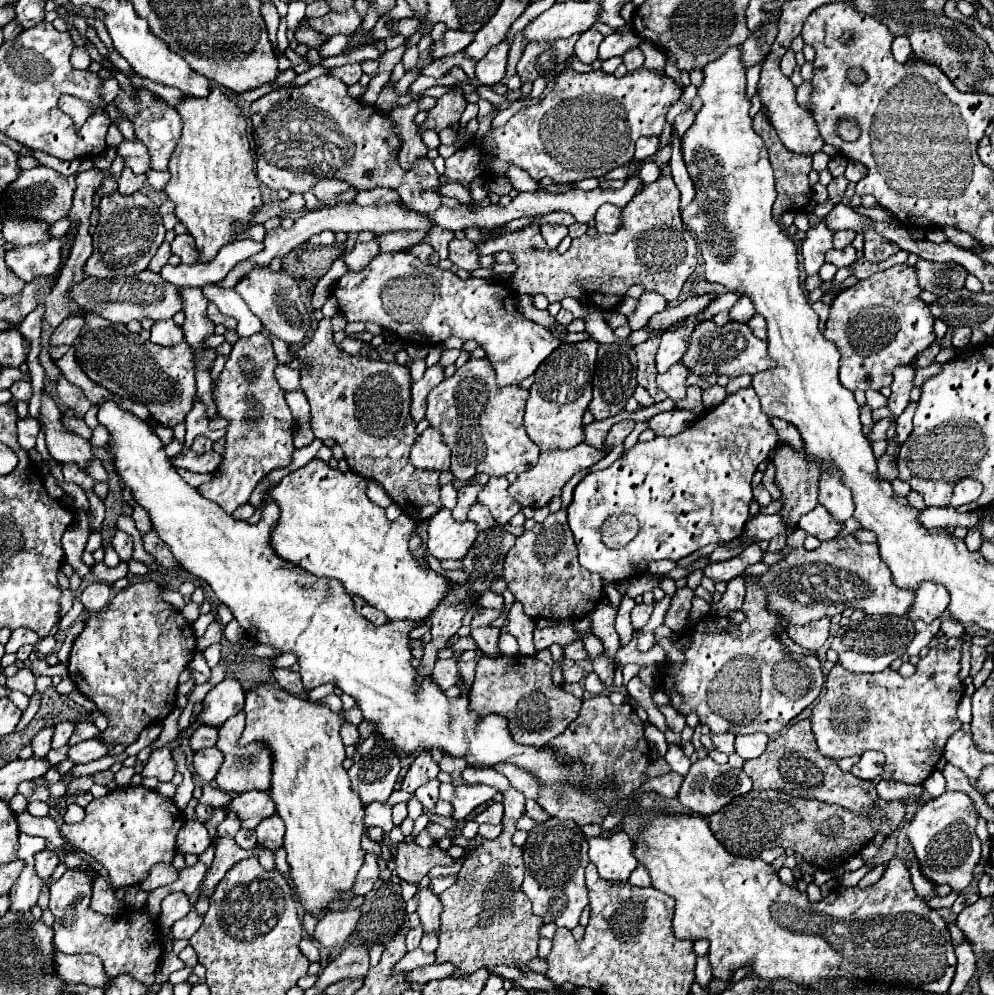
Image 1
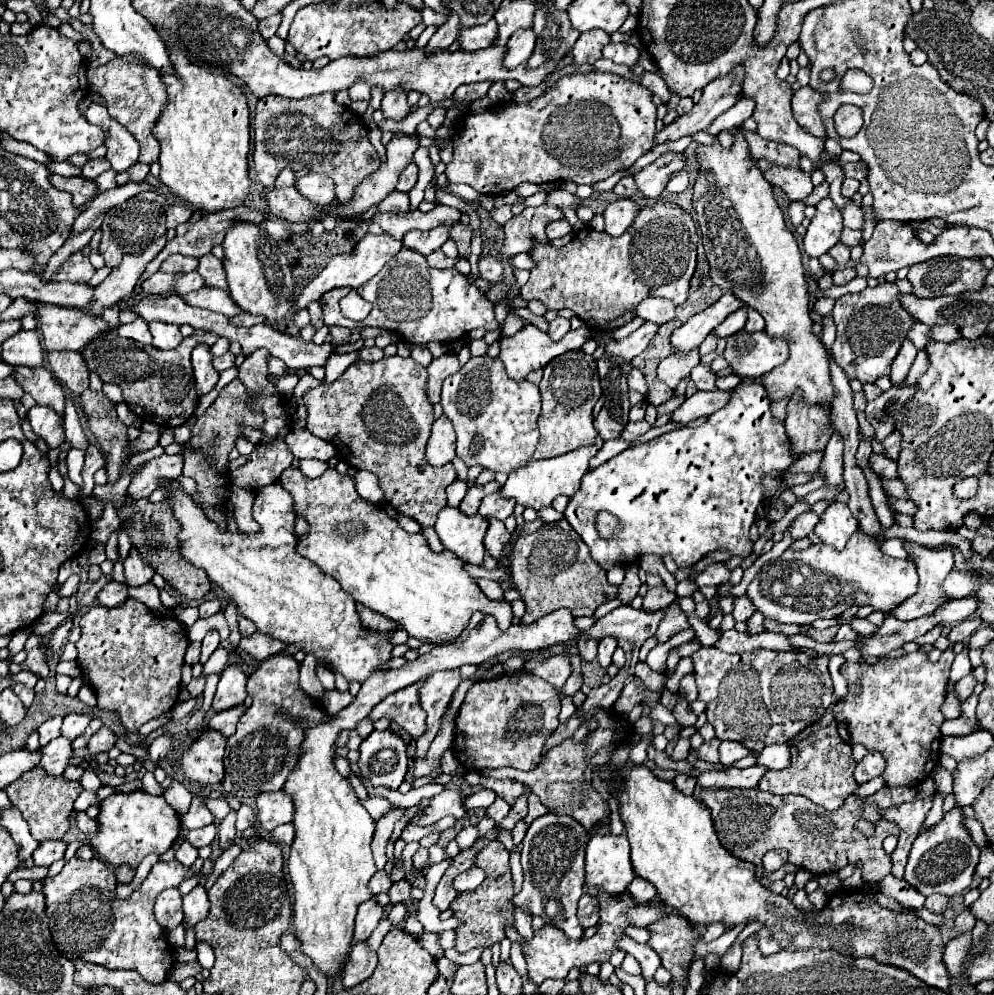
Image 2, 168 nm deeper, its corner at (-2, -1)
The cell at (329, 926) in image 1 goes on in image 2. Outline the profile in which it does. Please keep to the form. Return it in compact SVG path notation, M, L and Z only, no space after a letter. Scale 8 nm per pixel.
M368 900L364 904L358 906L358 916L356 916L356 926L354 926L354 936L352 936L352 944L358 944L362 940L366 940L372 930L378 926L380 918L384 916L384 908L380 908L374 900Z

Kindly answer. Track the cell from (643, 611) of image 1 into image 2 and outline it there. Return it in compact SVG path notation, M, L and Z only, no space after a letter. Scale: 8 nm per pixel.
M650 588L644 596L644 604L642 608L646 612L658 612L662 608L668 608L672 602L676 600L674 592L668 592L666 588Z

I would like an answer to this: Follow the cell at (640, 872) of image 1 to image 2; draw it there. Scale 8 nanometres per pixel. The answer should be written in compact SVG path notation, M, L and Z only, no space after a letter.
M636 876L632 880L632 884L628 886L628 890L630 890L630 894L634 896L636 902L648 902L648 900L656 898L656 888L650 882L646 882L644 878L640 878L640 876Z

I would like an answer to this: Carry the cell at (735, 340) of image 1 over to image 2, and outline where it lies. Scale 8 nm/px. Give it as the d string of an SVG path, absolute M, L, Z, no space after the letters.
M746 330L726 338L724 358L740 378L760 378L786 360L786 344L770 340L766 332L748 334Z

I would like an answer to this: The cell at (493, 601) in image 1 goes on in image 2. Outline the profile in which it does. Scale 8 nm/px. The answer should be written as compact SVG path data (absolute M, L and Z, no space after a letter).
M444 508L436 520L436 534L446 550L454 552L458 558L470 564L482 566L484 560L484 534L486 518L480 514L466 516L458 508Z

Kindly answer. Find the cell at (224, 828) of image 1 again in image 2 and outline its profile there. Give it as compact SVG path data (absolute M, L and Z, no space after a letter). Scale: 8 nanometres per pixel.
M246 804L240 806L240 810L236 812L236 830L238 832L244 832L246 828L250 828L252 824L256 822L256 816L254 816L254 810Z

